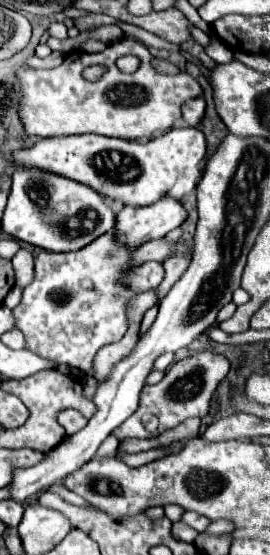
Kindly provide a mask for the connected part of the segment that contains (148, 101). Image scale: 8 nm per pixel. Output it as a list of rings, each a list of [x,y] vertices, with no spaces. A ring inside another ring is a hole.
[[[121,38],[119,42],[109,44],[103,52],[87,54],[83,50],[75,50],[65,56],[65,62],[53,70],[35,70],[41,74],[43,94],[41,98],[27,98],[25,106],[21,106],[21,118],[25,132],[29,136],[69,136],[69,134],[105,134],[127,140],[151,138],[155,132],[167,132],[181,118],[181,106],[191,100],[203,96],[201,84],[189,74],[163,74],[157,72],[151,64],[153,56],[145,44],[133,38]],[[125,54],[135,54],[141,58],[141,68],[135,74],[121,74],[115,66],[115,60]],[[89,66],[103,66],[105,72],[97,82],[87,82],[83,78],[83,70]]]

